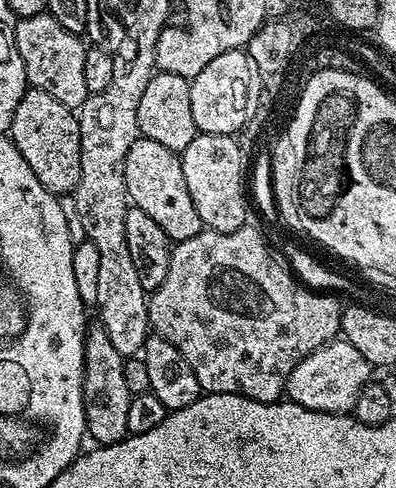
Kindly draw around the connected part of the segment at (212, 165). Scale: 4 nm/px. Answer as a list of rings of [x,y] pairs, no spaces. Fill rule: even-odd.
[[[197,132],[190,147],[184,149],[180,158],[182,175],[186,179],[187,189],[190,190],[190,199],[194,199],[194,207],[207,228],[229,233],[238,231],[249,220],[248,201],[244,198],[244,159],[246,153],[240,149],[237,138],[232,135]]]

